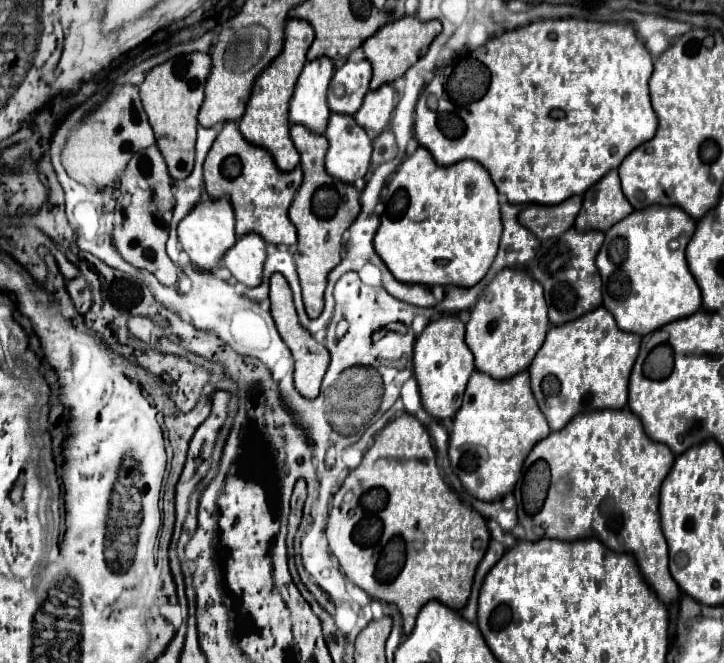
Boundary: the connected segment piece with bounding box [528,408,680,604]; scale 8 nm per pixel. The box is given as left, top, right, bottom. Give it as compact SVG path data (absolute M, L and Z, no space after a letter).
M618 408L582 412L574 416L562 430L550 432L544 440L540 440L528 454L528 462L536 462L540 458L550 466L552 484L556 484L556 496L548 496L548 504L544 504L544 512L540 512L540 516L532 516L528 538L536 540L546 536L570 542L598 538L612 552L634 552L646 582L652 584L652 590L658 594L658 598L666 604L676 600L680 596L680 588L670 576L669 550L658 516L658 492L662 480L674 464L672 450L660 442L652 442L634 412L628 408Z

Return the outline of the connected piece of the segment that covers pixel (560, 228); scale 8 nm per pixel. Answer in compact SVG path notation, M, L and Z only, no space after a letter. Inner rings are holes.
M572 196L560 204L544 206L544 204L528 204L518 214L520 224L524 224L536 238L546 240L560 236L560 232L566 232L570 226L574 226L574 220L580 212L582 198Z

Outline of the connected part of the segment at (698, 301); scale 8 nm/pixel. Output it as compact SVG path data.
M656 204L634 210L628 218L622 218L606 230L606 240L596 258L596 266L602 276L602 304L614 314L620 330L644 336L662 328L662 324L702 308L702 292L684 256L694 228L696 220L680 206Z

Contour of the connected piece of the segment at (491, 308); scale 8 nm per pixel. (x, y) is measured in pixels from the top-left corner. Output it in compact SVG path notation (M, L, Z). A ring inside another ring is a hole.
M504 268L486 286L484 294L470 310L470 320L466 324L466 344L474 354L476 370L498 380L522 372L544 344L548 326L548 308L540 282L532 280L524 268Z

